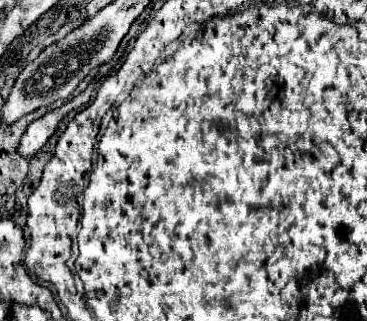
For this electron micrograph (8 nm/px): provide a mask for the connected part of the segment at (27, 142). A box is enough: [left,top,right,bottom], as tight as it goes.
[18,78,98,158]

